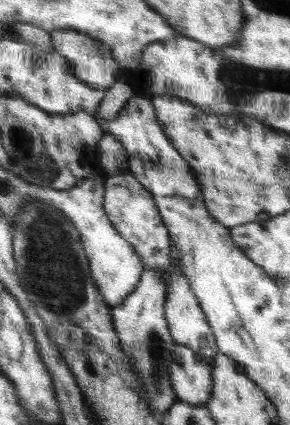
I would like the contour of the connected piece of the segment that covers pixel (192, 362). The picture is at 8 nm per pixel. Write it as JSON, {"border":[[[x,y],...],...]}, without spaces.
{"border":[[[174,343],[171,347],[171,359],[168,367],[169,380],[178,402],[205,405],[211,398],[212,364],[202,361],[202,359],[203,357],[184,345]]]}

